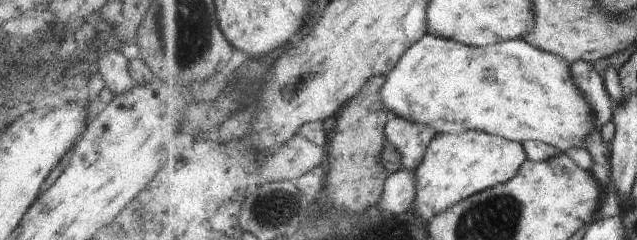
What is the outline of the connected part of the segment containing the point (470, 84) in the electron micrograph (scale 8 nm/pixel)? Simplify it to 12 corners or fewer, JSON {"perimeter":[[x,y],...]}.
{"perimeter":[[429,34],[387,76],[392,114],[587,148],[573,63],[524,39]]}

